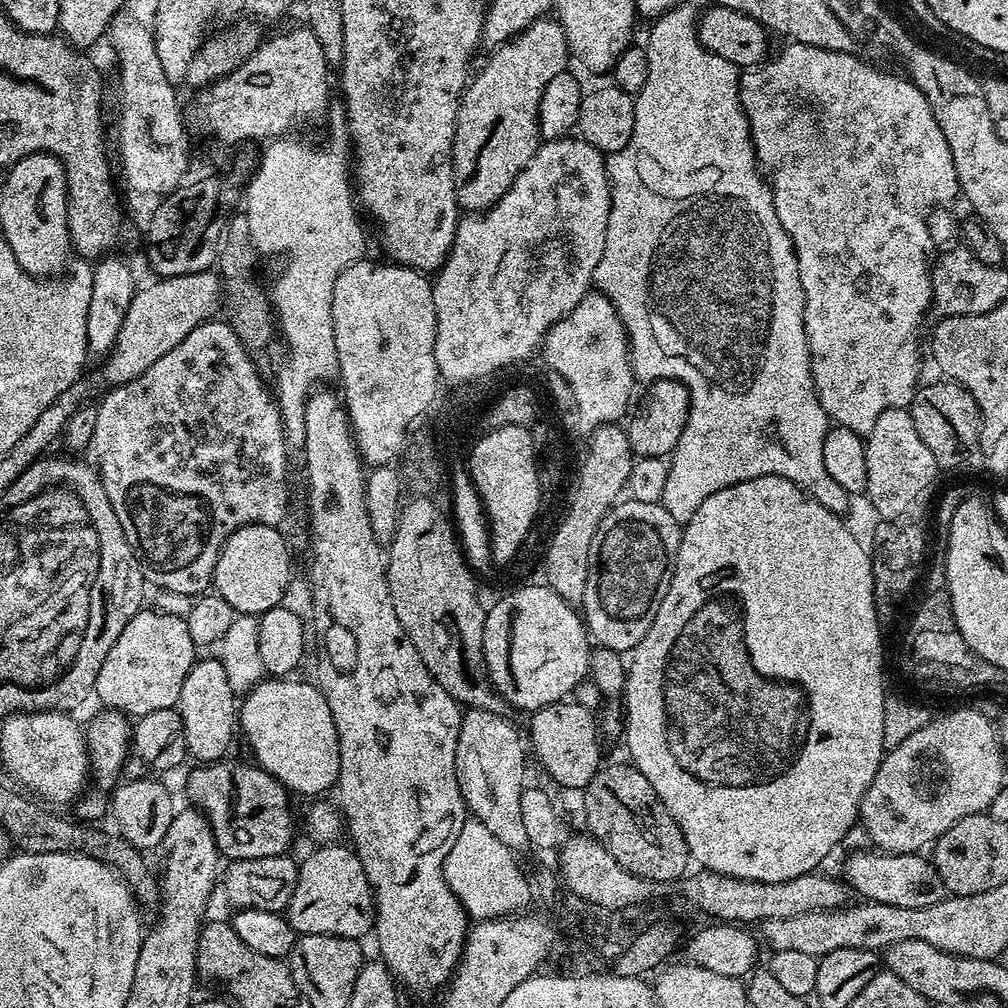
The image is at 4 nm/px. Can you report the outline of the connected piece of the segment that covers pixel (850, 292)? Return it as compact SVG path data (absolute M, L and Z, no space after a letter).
M791 42L785 45L777 56L776 53L769 55L764 63L741 71L740 105L748 119L756 159L770 181L778 222L782 222L786 234L792 239L798 258L798 274L804 295L804 329L812 355L816 397L826 410L829 421L867 438L870 430L874 430L878 414L891 408L908 408L921 383L920 327L924 324L924 315L929 315L932 306L934 263L934 247L927 228L928 216L933 209L951 205L951 200L961 195L960 183L946 134L942 134L942 126L938 126L934 110L930 110L930 102L926 102L922 90L915 88L911 80L903 75L891 76L888 72L879 72L874 65L859 60L859 55L850 52L822 50Z

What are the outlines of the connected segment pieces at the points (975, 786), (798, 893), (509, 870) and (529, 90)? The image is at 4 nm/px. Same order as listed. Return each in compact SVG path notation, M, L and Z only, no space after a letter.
M956 708L953 712L948 712L945 716L937 715L926 726L922 726L922 730L917 730L914 734L910 734L910 738L906 738L906 742L898 742L898 746L887 749L881 760L878 770L874 774L874 778L870 782L870 786L866 790L866 794L860 803L859 823L864 824L864 828L868 831L868 836L877 844L877 849L883 850L885 853L919 853L922 848L935 845L938 838L942 838L942 834L946 834L946 830L950 830L950 826L954 826L954 822L962 822L962 818L970 818L987 813L992 807L994 798L998 798L998 794L1006 787L1004 780L1004 756L1006 749L1000 745L1000 734L995 723L991 724L982 713L976 708Z
M707 870L697 873L697 876L689 875L683 881L684 896L694 907L701 908L706 915L712 916L708 918L716 922L739 922L744 926L759 926L765 920L774 918L794 918L798 914L842 908L850 900L850 888L843 879L835 880L832 876L820 876L821 874L790 878L786 882L754 882Z
M477 820L465 821L462 830L450 846L450 854L444 859L444 877L450 890L460 900L460 905L473 921L498 920L502 916L510 916L527 909L530 904L530 890L526 887L526 874L516 865L514 852L493 836L488 828Z
M555 18L535 20L526 30L522 30L506 43L491 49L492 57L480 68L480 73L469 79L464 92L460 95L460 105L456 111L456 129L452 147L452 169L456 187L456 203L465 213L479 214L492 208L510 190L514 178L534 158L542 143L540 135L540 103L542 94L550 78L558 78L569 67L566 34L560 21Z

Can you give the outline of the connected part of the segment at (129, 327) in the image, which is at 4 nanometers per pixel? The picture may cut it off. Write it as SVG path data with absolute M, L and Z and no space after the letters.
M215 271L182 272L153 281L145 288L140 286L135 289L117 340L103 361L104 376L109 380L109 385L125 384L150 370L150 366L154 366L162 354L170 354L170 350L174 350L174 346L178 346L178 342L182 342L190 330L205 320L213 319L217 315L216 307L221 307L222 281Z

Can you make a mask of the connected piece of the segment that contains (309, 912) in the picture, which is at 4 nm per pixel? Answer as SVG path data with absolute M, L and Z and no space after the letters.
M328 842L299 861L298 882L286 909L286 919L296 934L326 934L359 941L373 931L372 887L362 870L362 862L347 843Z

